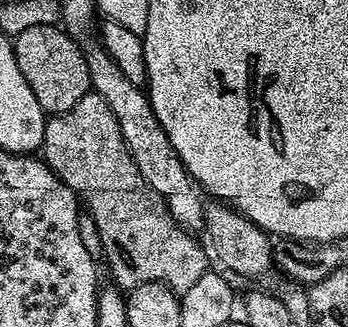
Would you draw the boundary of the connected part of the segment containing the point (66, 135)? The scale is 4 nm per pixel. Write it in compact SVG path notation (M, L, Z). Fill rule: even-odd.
M90 91L71 110L50 115L45 122L45 143L43 159L50 170L77 195L82 205L89 207L89 216L97 227L97 236L101 239L101 248L105 251L105 260L109 263L109 272L113 275L112 283L122 290L135 286L143 286L147 282L165 284L175 293L191 290L205 272L210 271L211 256L197 241L198 237L184 228L167 210L163 198L147 186L143 174L139 174L139 166L131 158L125 145L123 130L119 130L119 122L115 114L111 114L111 106L103 102L98 92Z

